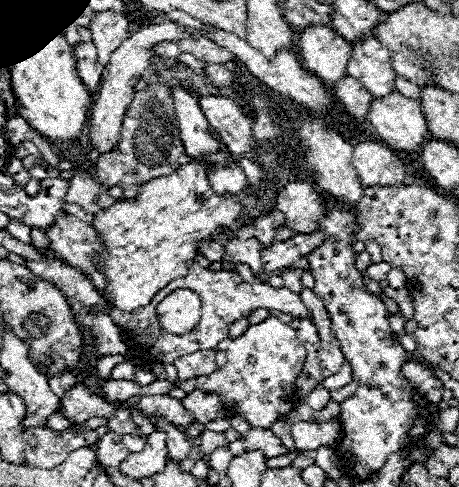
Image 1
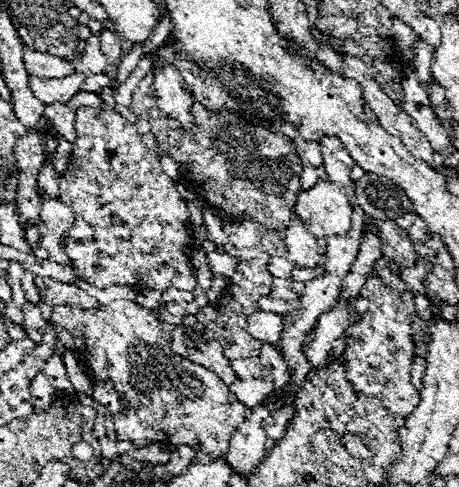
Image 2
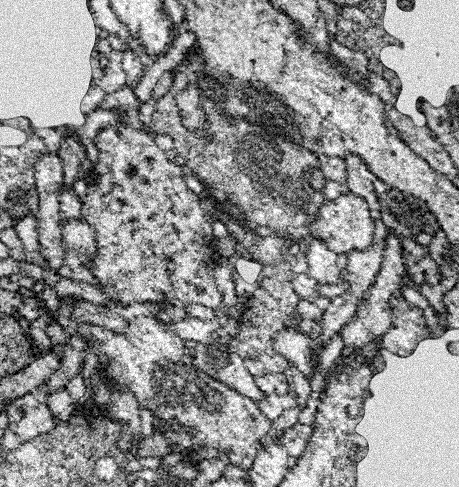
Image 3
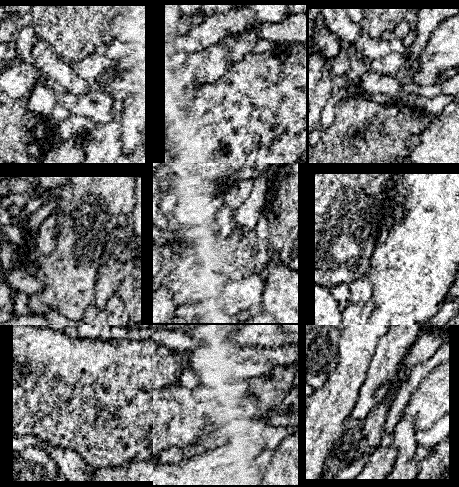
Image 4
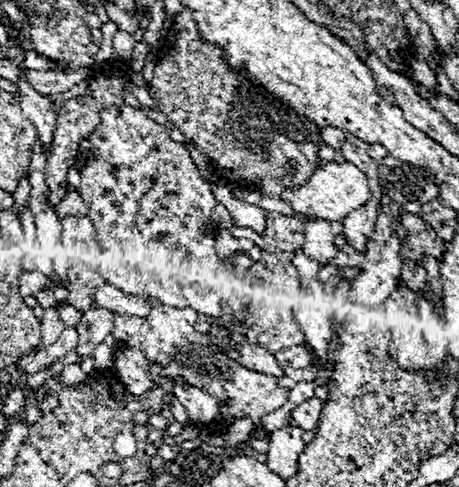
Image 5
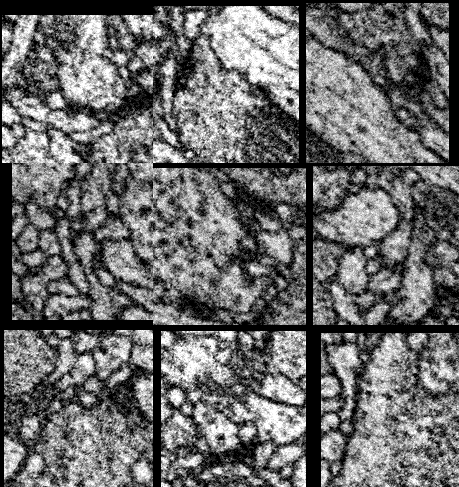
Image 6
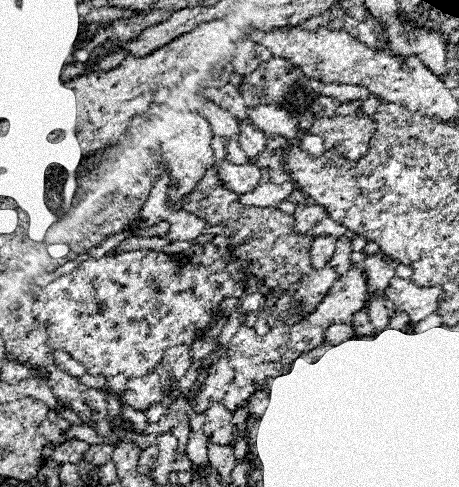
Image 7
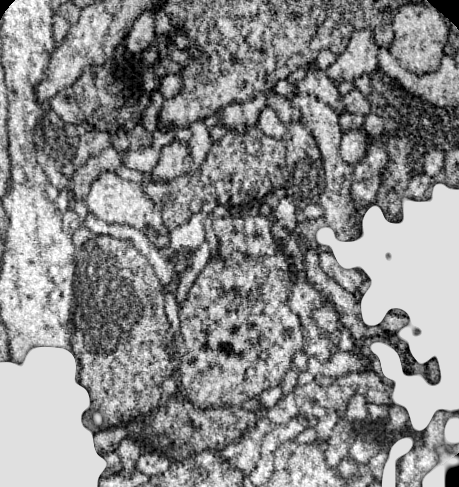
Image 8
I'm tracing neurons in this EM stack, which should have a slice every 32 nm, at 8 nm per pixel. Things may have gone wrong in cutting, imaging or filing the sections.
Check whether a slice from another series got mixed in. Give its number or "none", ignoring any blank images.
1

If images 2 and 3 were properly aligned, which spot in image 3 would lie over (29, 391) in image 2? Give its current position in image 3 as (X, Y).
(52, 409)

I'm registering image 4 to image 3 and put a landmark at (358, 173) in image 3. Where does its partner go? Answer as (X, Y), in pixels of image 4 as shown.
(361, 312)

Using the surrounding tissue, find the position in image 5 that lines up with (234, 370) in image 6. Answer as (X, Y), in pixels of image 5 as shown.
(213, 341)

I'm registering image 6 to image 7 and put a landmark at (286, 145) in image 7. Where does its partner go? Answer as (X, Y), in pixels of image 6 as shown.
(400, 308)

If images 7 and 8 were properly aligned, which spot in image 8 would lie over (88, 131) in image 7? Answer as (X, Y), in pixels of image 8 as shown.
(56, 272)

